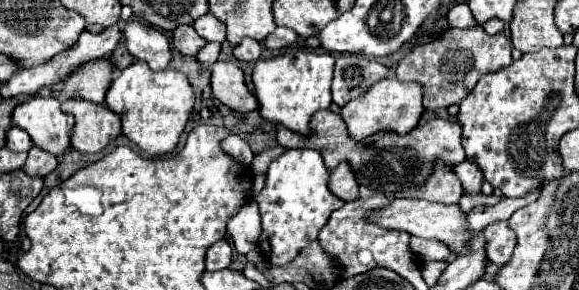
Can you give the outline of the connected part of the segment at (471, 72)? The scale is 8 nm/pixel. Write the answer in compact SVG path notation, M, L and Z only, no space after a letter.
M482 25L474 29L448 29L436 41L418 45L396 67L398 81L420 83L424 89L424 109L436 111L460 103L482 75L494 73L512 63L512 43L504 33L488 35Z

